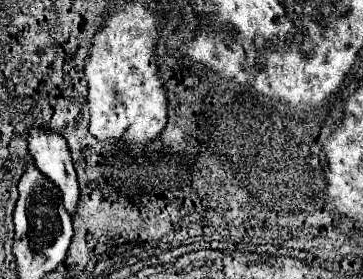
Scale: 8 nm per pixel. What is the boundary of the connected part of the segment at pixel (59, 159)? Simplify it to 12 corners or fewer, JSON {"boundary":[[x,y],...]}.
{"boundary":[[43,129],[29,131],[35,167],[61,189],[75,215],[79,185],[67,143]]}

